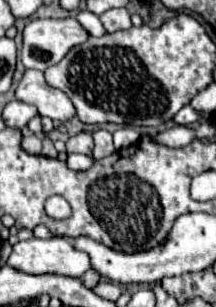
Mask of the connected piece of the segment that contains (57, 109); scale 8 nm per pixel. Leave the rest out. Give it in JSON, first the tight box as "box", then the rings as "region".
{"box":[16,70,76,124],"region":[[[26,70],[22,82],[16,88],[16,100],[32,104],[38,108],[40,116],[48,116],[62,124],[70,122],[76,116],[74,104],[62,90],[46,84],[44,74],[38,70]]]}

